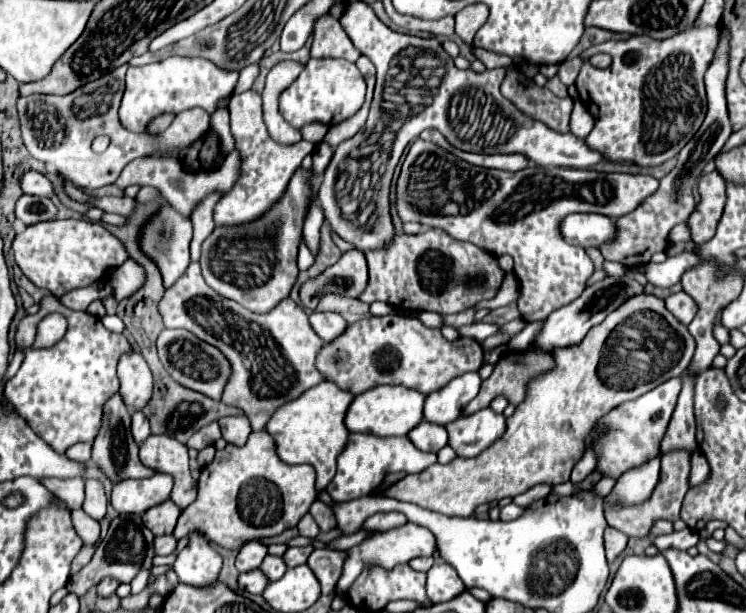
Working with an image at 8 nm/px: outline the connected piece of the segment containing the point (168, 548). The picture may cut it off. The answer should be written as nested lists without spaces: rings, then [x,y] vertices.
[[[158,536],[158,538],[154,540],[156,554],[174,554],[176,544],[178,544],[178,540],[176,540],[174,536]]]

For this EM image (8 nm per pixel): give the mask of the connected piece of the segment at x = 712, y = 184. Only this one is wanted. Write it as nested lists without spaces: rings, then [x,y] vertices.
[[[716,170],[704,174],[698,182],[698,192],[700,192],[700,202],[696,204],[686,224],[690,228],[692,242],[704,244],[716,234],[716,226],[726,204],[726,184],[722,174],[718,174]]]

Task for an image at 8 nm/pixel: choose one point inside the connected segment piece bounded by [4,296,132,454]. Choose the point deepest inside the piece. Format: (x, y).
(60, 391)

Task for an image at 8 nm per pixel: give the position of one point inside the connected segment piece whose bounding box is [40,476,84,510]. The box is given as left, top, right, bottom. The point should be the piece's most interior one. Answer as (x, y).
(71, 491)

